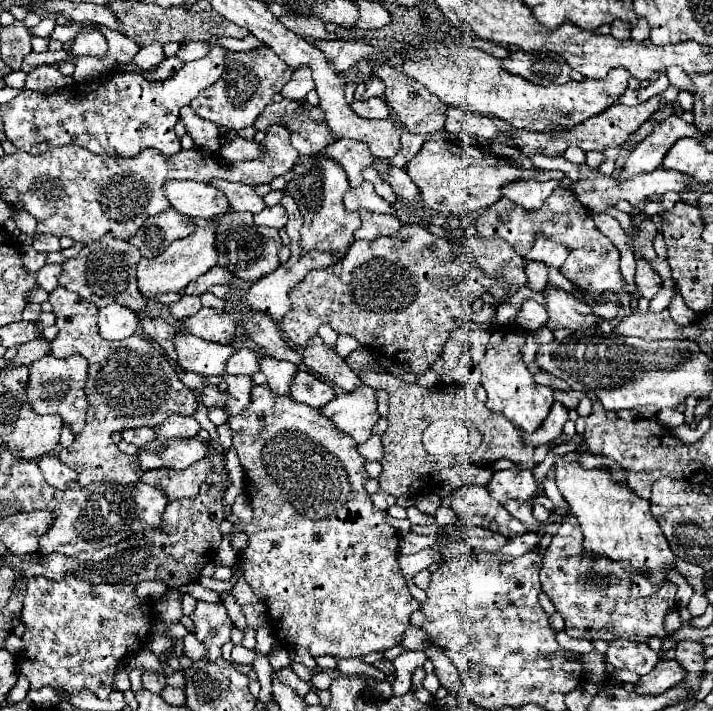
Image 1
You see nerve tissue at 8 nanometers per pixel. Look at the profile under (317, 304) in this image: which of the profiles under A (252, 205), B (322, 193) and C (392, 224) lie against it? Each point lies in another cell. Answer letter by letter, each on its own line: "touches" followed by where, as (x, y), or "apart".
A: apart
B: touches (345, 254)
C: touches (381, 236)

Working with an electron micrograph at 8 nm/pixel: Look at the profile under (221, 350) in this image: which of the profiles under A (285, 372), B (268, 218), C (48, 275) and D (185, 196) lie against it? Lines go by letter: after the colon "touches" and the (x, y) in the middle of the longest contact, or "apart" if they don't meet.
A: apart
B: apart
C: apart
D: apart

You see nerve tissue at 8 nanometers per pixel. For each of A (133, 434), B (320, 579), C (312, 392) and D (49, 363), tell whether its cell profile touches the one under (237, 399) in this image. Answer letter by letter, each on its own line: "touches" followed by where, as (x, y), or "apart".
A: apart
B: touches (247, 404)
C: apart
D: apart

